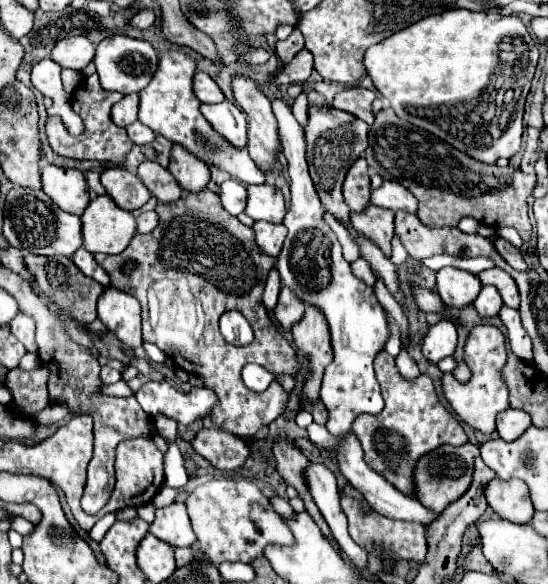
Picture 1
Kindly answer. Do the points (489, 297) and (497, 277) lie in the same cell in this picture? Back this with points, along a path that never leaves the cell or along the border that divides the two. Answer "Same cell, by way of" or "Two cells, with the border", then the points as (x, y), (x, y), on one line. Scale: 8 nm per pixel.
Two cells, with the border (484, 286), (492, 285), (493, 287), (496, 287), (499, 290), (499, 293), (501, 294), (504, 304)

